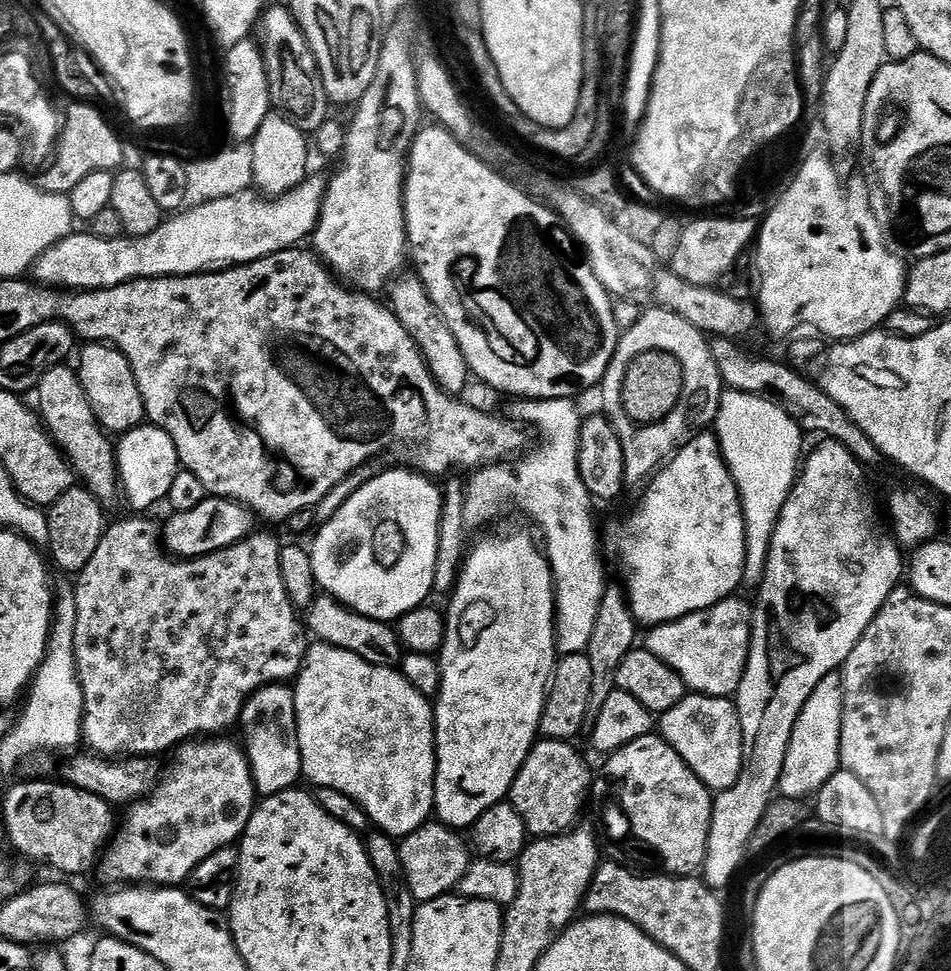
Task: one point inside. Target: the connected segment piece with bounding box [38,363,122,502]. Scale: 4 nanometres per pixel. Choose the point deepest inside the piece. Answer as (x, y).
(66, 413)

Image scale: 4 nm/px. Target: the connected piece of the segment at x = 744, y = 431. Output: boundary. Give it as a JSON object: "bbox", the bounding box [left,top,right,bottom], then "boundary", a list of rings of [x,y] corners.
{"bbox":[714,390,805,586],"boundary":[[[728,390],[721,398],[714,421],[714,435],[720,441],[724,464],[740,491],[748,551],[744,563],[744,584],[756,586],[763,578],[771,536],[780,511],[791,493],[802,464],[805,433],[783,404],[775,399],[754,392]]]}

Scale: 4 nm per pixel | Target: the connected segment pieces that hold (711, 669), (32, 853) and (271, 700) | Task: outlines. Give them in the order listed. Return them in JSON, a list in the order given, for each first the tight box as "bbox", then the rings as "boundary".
[{"bbox":[647,594,753,697],"boundary":[[[733,594],[701,612],[647,629],[648,651],[675,669],[693,693],[731,697],[739,690],[752,647],[753,609],[738,597]]]},{"bbox":[4,780,116,874],"boundary":[[[32,780],[20,783],[18,790],[8,793],[4,800],[4,826],[9,840],[20,853],[32,860],[52,864],[60,872],[76,874],[88,869],[95,858],[97,861],[100,851],[115,831],[116,821],[108,800],[69,781],[62,782]]]},{"bbox":[241,682,302,797],"boundary":[[[280,682],[257,689],[244,704],[241,726],[245,756],[252,767],[252,779],[256,783],[257,793],[266,797],[284,792],[288,787],[295,787],[298,782],[296,780],[301,779],[302,770],[293,689]]]}]

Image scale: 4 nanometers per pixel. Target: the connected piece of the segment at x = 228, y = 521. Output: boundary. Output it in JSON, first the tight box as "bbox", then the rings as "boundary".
{"bbox":[162,494,258,558],"boundary":[[[215,494],[209,495],[198,506],[190,510],[172,512],[169,517],[169,520],[162,524],[162,540],[180,558],[204,556],[207,552],[229,548],[231,544],[253,533],[258,521],[247,504]]]}

